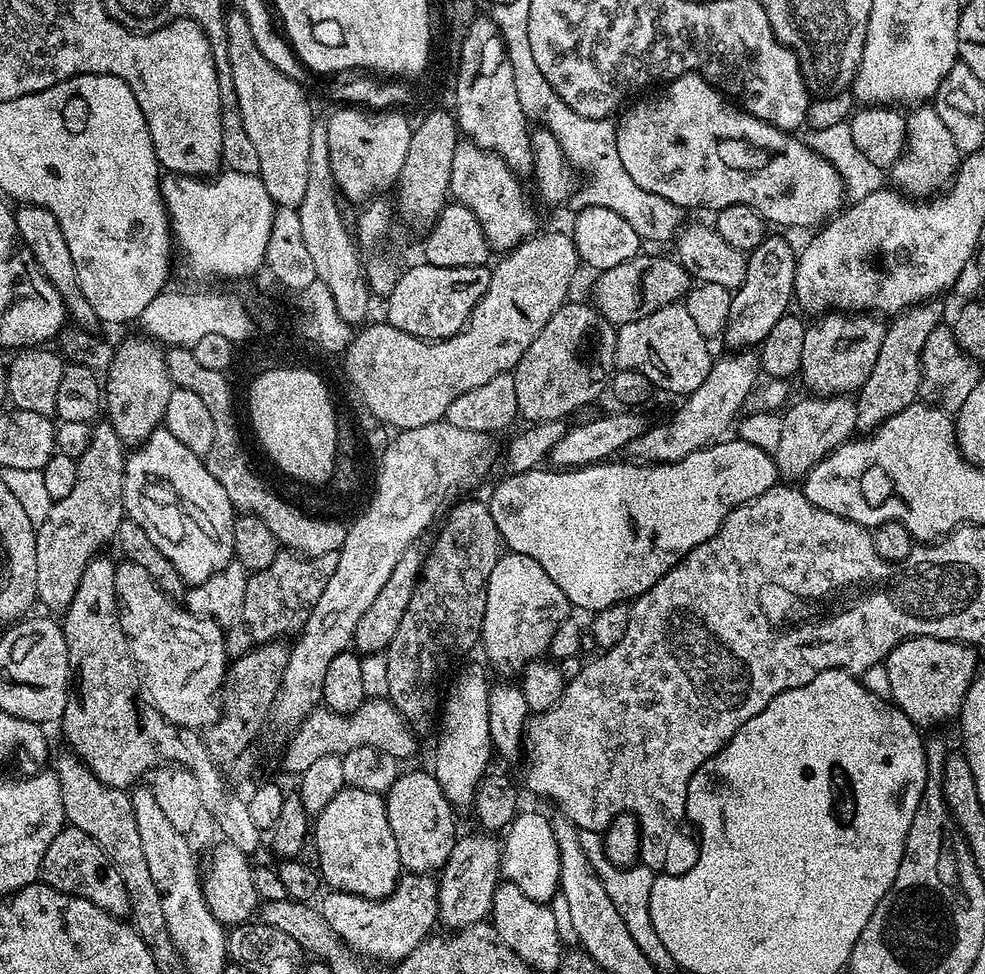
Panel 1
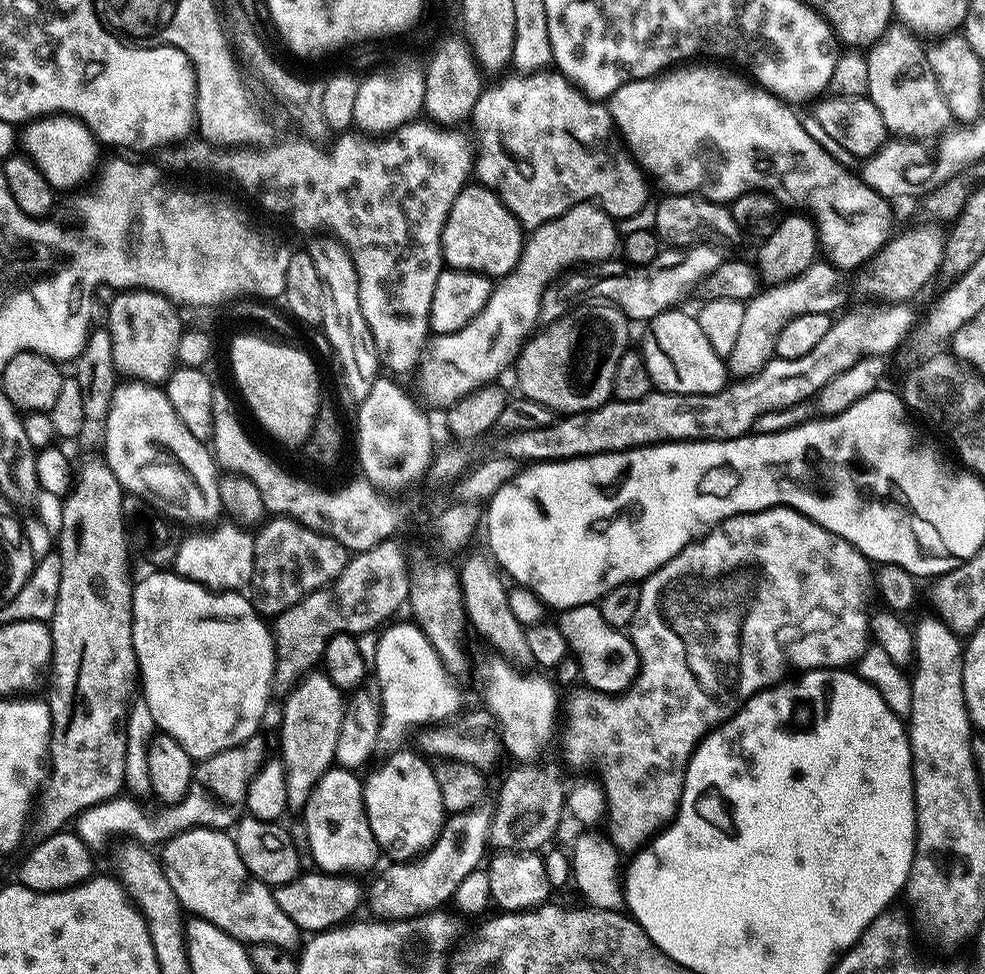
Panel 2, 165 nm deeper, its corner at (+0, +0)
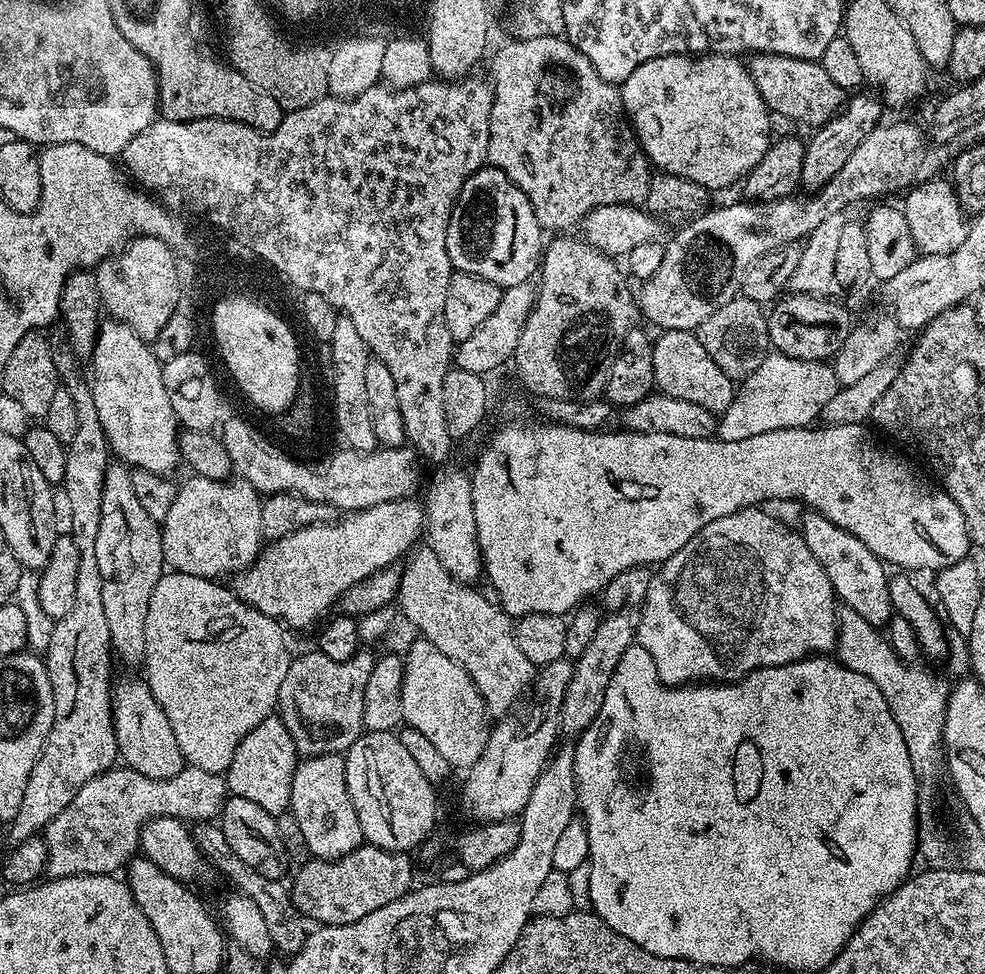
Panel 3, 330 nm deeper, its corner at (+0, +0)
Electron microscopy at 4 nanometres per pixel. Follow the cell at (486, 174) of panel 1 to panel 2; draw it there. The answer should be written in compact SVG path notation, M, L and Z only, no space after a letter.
M555 70L511 75L505 75L503 77L505 80L501 84L494 85L493 88L485 87L472 111L470 125L472 124L473 130L476 131L476 140L474 136L475 179L484 187L489 188L491 192L498 194L500 201L508 207L510 214L514 214L514 218L520 223L520 227L525 230L531 230L538 227L539 224L545 224L547 220L553 220L555 216L561 216L566 209L585 202L598 202L609 216L620 222L623 222L627 216L639 217L640 213L645 211L647 205L644 203L648 200L649 181L640 165L632 159L632 153L628 151L624 141L621 140L620 133L616 131L616 123L612 121L607 103L590 99L575 84L572 84Z

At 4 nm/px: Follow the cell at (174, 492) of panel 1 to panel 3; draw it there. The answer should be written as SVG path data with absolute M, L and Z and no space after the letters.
M108 318L99 325L90 363L92 363L90 385L94 406L98 410L98 418L102 422L107 447L116 451L115 459L132 468L143 468L144 471L153 472L159 476L168 474L175 464L181 463L181 459L178 421L170 406L170 398L166 398L166 386L162 382L164 370L161 361L154 358L151 347L145 341L139 340L125 324Z

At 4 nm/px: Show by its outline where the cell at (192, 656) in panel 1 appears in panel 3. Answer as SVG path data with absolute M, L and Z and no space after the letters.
M175 570L169 571L167 574L161 575L151 585L144 609L144 658L142 664L143 667L148 667L146 683L149 690L152 691L153 698L162 706L185 757L197 768L220 774L227 769L228 763L232 761L234 750L240 745L244 735L250 730L254 730L254 726L258 726L258 722L262 722L264 717L277 707L282 675L280 651L284 648L284 640L280 637L281 625L273 617L262 614L256 608L248 607L231 587L223 588L220 585L223 583L217 582L215 579L207 576L191 576Z

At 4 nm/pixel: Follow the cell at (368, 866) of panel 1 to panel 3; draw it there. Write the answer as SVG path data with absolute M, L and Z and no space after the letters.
M332 750L323 754L309 756L301 759L296 765L296 773L292 779L292 802L290 810L294 818L298 818L298 826L302 826L302 838L305 849L313 857L322 860L337 860L339 856L350 854L354 849L361 847L364 840L364 831L358 822L358 814L354 810L354 802L346 786L346 770L344 769L344 756L335 756Z

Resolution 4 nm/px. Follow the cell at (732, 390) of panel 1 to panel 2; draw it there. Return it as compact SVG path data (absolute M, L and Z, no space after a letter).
M805 274L787 280L784 284L773 284L757 291L744 305L742 326L734 348L726 357L726 371L729 377L743 378L758 374L766 362L776 356L776 339L782 334L782 326L790 322L790 318L798 318L798 314L807 312L835 313L840 304L840 296L836 293L836 280L832 276L812 276Z

